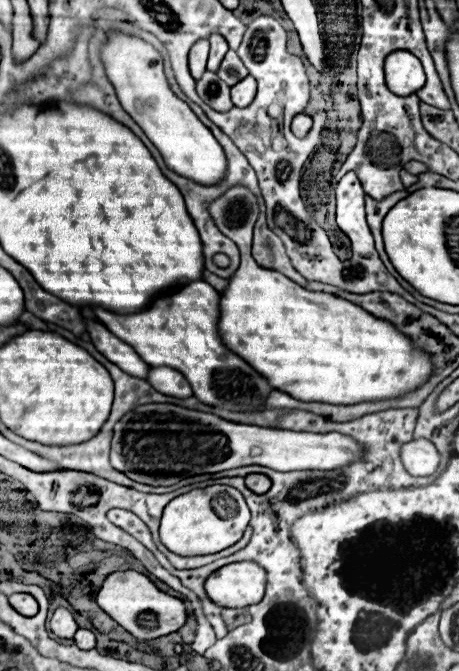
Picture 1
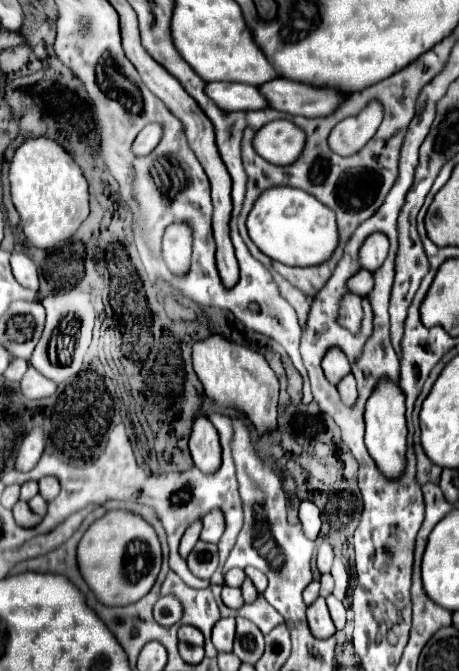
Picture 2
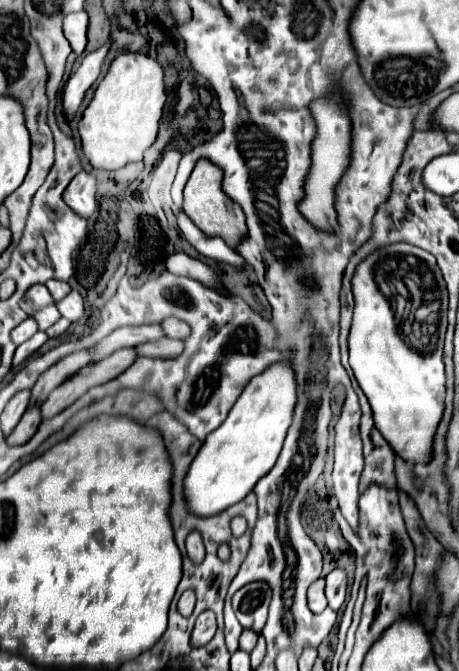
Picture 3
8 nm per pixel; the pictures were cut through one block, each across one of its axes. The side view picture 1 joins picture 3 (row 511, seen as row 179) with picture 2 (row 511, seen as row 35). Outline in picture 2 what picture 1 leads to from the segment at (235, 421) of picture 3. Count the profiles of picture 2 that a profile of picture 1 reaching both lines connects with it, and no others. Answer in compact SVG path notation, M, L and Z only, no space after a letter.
M112 510L106 512L102 518L98 518L86 530L86 534L78 544L76 558L80 574L88 584L88 588L94 592L96 600L104 606L114 608L134 604L150 592L160 572L162 552L152 526L148 526L140 516L132 512Z

